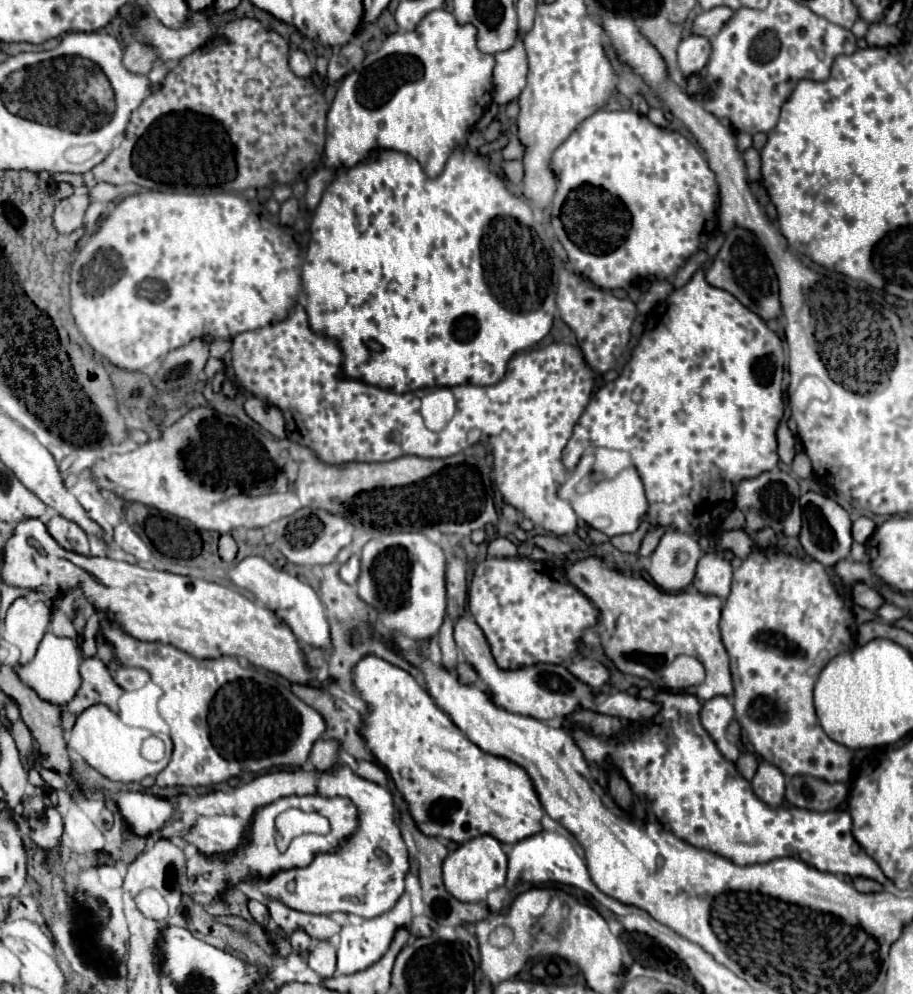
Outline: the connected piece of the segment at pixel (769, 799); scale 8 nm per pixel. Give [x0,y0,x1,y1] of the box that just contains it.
[753,762,785,808]

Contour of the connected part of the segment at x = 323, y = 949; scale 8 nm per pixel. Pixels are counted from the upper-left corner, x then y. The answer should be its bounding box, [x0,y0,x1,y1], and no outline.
[307,942,335,978]

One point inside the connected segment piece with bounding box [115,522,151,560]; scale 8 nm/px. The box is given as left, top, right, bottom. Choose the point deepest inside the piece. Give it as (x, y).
(125, 538)

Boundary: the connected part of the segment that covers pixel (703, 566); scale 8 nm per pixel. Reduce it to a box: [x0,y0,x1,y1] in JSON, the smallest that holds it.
[693,550,731,598]

